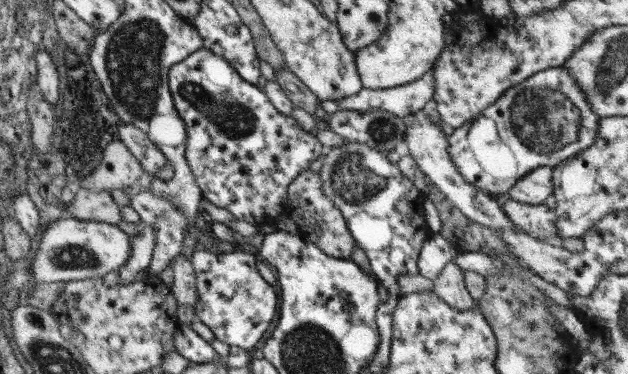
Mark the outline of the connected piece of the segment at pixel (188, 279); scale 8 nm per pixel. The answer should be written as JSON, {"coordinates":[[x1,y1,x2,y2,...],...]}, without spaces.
{"coordinates":[[181,254,170,263,173,269,173,285,170,287,178,304,195,309,197,306,197,287,195,287,195,269,189,260]]}

